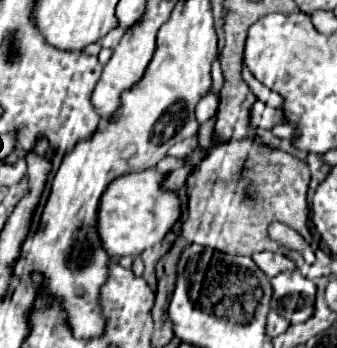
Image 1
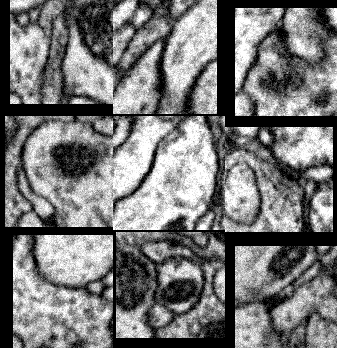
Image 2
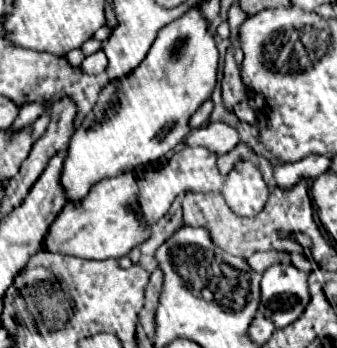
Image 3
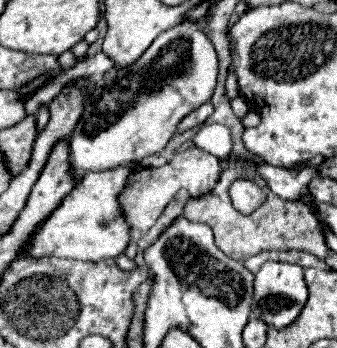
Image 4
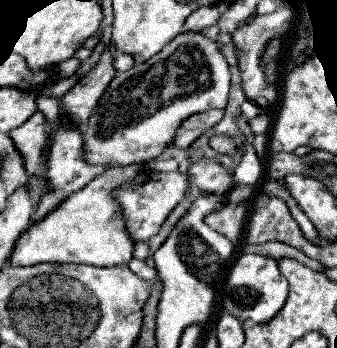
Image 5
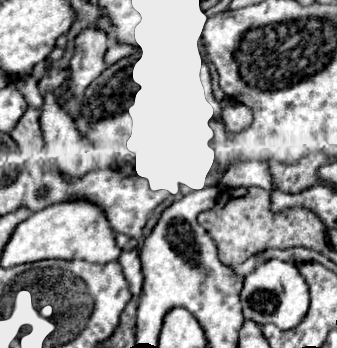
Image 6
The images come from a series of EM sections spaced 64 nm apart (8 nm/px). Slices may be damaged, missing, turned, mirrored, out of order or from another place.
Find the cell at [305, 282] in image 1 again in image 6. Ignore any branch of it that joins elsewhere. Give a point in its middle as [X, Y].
[276, 293]

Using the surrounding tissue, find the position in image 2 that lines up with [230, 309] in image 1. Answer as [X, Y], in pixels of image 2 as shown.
[121, 298]

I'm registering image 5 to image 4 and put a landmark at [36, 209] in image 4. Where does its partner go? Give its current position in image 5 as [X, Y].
[42, 211]

